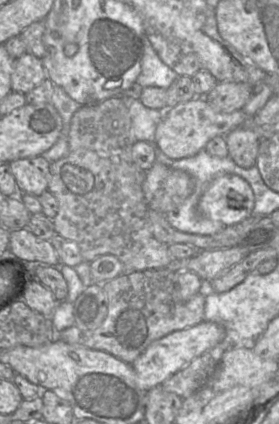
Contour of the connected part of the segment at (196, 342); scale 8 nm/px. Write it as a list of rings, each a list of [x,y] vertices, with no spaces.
[[[204,320],[192,327],[174,331],[154,340],[131,364],[135,371],[137,386],[144,391],[149,391],[153,387],[161,385],[162,382],[186,367],[195,358],[224,342],[225,339],[226,332],[220,324]]]

